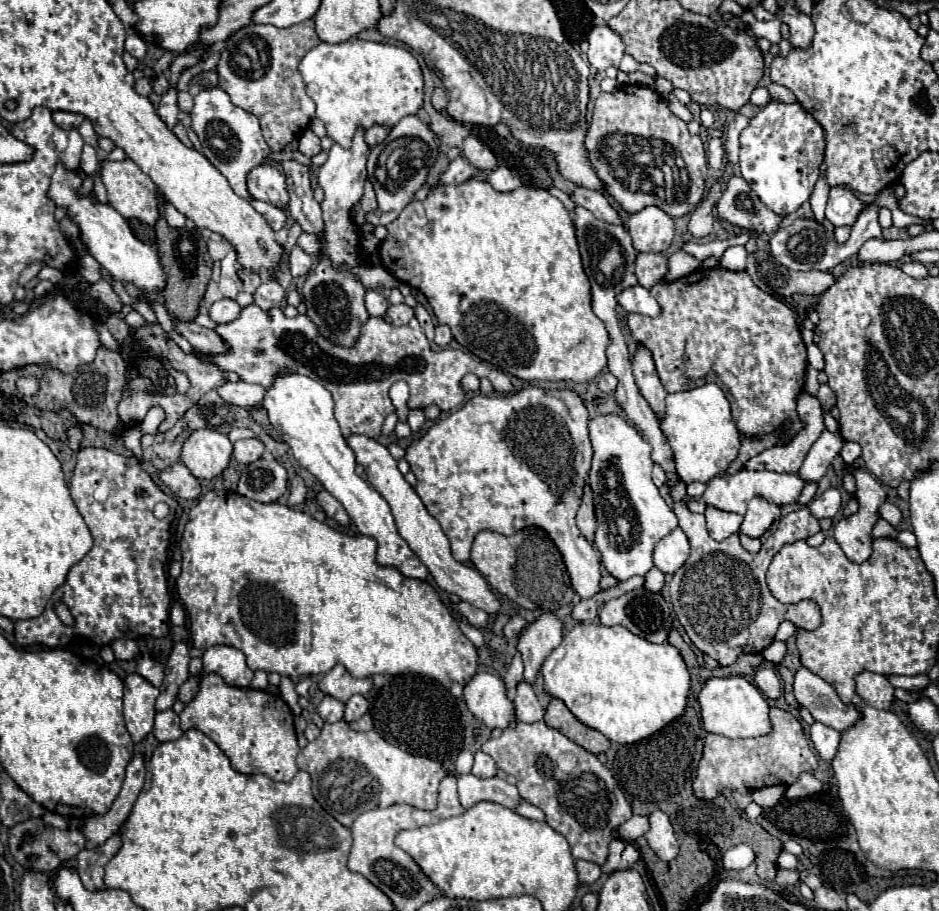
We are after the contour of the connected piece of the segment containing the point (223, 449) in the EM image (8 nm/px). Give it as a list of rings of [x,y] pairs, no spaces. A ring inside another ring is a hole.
[[[212,429],[194,431],[182,447],[182,463],[196,479],[220,475],[232,457],[232,443],[226,435]]]

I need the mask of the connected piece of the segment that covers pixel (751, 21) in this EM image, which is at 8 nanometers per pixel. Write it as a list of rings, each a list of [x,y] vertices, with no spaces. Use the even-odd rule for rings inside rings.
[[[746,9],[746,11],[740,15],[740,21],[748,23],[756,37],[766,37],[770,43],[778,43],[778,41],[782,39],[778,17],[774,17],[774,19],[768,21],[768,23],[762,23],[762,21],[758,21],[758,19],[754,17],[754,13],[752,13],[750,9]]]

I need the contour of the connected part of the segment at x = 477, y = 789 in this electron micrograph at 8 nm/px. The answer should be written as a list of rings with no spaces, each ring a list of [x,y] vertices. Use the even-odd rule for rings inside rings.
[[[460,775],[458,777],[458,795],[460,795],[460,803],[466,809],[480,801],[494,801],[508,809],[516,809],[524,801],[516,789],[516,785],[510,785],[498,777],[480,779],[474,775]]]

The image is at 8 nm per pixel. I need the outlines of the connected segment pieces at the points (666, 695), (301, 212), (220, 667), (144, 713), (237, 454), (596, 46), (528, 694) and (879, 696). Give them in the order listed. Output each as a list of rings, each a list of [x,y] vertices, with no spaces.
[[[578,623],[574,625],[562,639],[560,647],[552,651],[552,655],[542,665],[544,675],[544,689],[566,703],[566,707],[576,715],[578,721],[584,725],[600,731],[610,741],[628,745],[638,743],[662,727],[666,727],[670,721],[678,719],[686,711],[688,703],[688,691],[690,691],[690,673],[686,669],[686,663],[676,647],[670,643],[650,643],[634,633],[630,633],[622,625],[604,627],[594,623]]]
[[[290,159],[282,163],[282,171],[286,175],[288,191],[290,191],[290,215],[302,225],[308,233],[322,233],[322,211],[320,203],[312,195],[310,187],[310,169],[302,163]]]
[[[214,645],[204,653],[204,673],[218,673],[228,685],[250,687],[254,671],[246,665],[246,655],[230,645]]]
[[[132,673],[124,679],[124,721],[134,743],[142,741],[154,725],[154,701],[158,689],[142,675]]]
[[[242,439],[234,443],[234,459],[240,463],[254,463],[262,457],[264,445],[258,439]]]
[[[596,25],[588,35],[588,61],[592,67],[604,71],[608,67],[618,67],[624,55],[624,43],[618,33],[614,33],[608,25]]]
[[[524,681],[518,685],[518,693],[516,693],[514,705],[516,705],[516,717],[518,717],[518,721],[536,723],[536,721],[540,721],[544,717],[544,709],[538,703],[532,685],[528,685]]]
[[[862,671],[856,675],[856,693],[862,701],[876,709],[888,709],[894,699],[894,687],[884,675]]]

